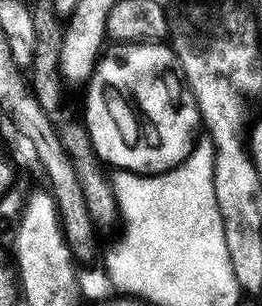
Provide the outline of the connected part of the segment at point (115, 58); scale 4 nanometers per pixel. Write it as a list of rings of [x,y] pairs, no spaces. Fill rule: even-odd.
[[[114,46],[110,56],[103,55],[94,65],[94,75],[85,85],[86,116],[84,123],[94,144],[99,161],[111,169],[139,174],[164,172],[182,164],[192,147],[190,128],[199,127],[200,113],[192,102],[191,90],[184,86],[181,71],[176,70],[176,57],[170,46]]]

